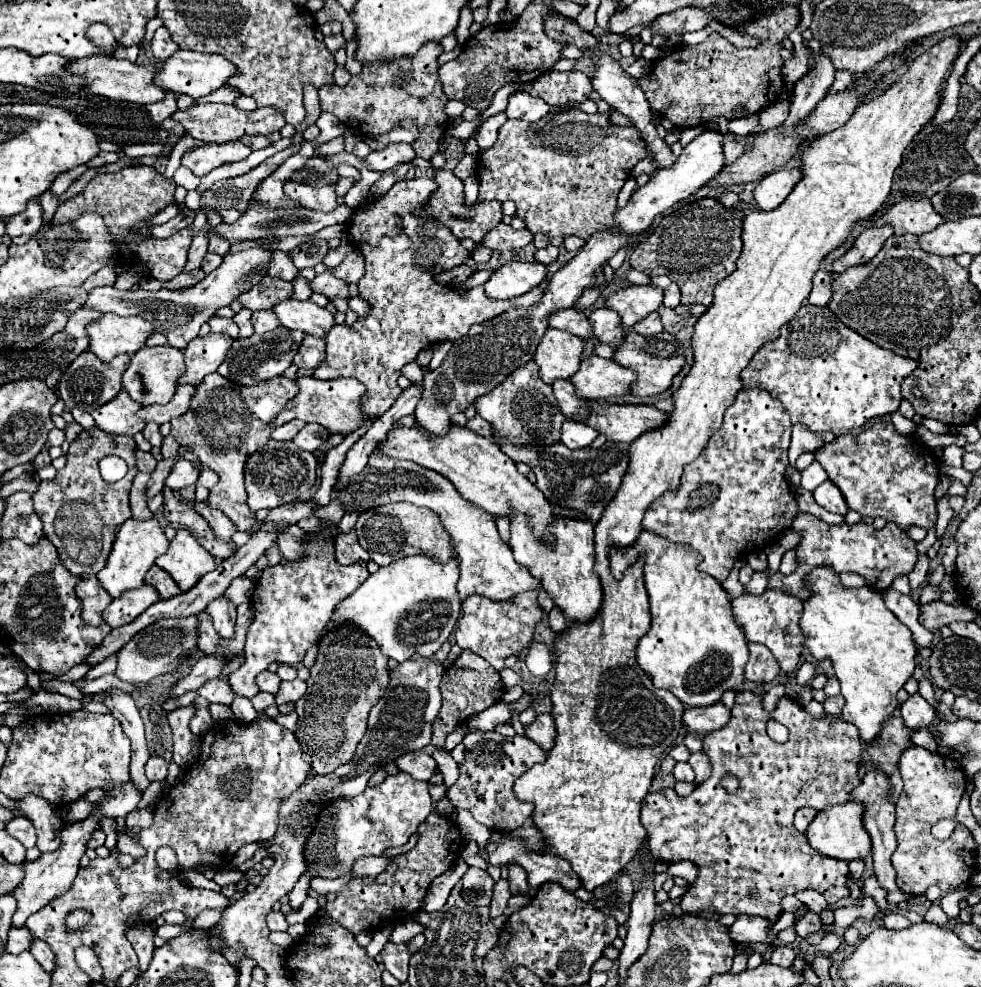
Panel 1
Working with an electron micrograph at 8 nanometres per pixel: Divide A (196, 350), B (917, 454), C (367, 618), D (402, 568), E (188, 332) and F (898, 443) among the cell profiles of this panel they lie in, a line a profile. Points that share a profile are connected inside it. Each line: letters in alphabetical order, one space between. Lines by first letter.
A
B F
C D
E

